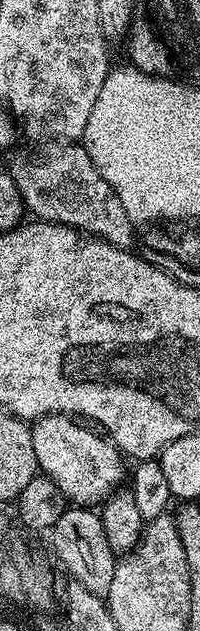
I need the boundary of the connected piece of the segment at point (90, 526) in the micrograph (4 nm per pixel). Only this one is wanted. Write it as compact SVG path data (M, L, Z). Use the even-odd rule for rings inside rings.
M77 505L67 506L66 511L48 532L48 543L57 548L61 570L73 579L73 582L84 585L94 595L106 596L108 585L112 585L112 573L116 554L104 535L104 526L97 510Z

